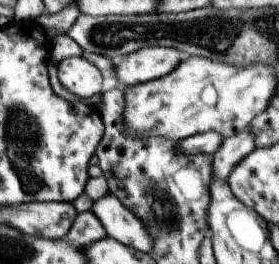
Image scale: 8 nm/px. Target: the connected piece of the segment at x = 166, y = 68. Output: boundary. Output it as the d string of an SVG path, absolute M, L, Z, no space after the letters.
M146 47L114 60L114 72L117 81L127 88L171 73L182 60L179 49Z

